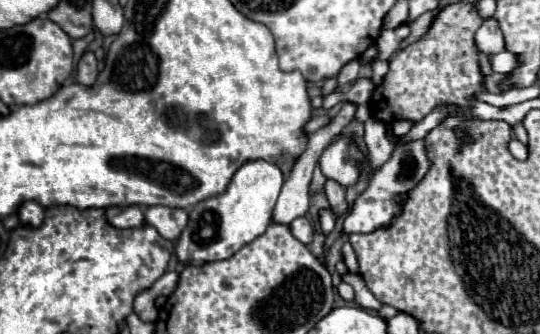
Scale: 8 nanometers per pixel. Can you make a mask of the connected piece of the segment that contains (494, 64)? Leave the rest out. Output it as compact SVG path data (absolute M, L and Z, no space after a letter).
M510 51L488 55L488 61L490 61L492 71L496 71L496 73L510 73L516 67L516 55Z

